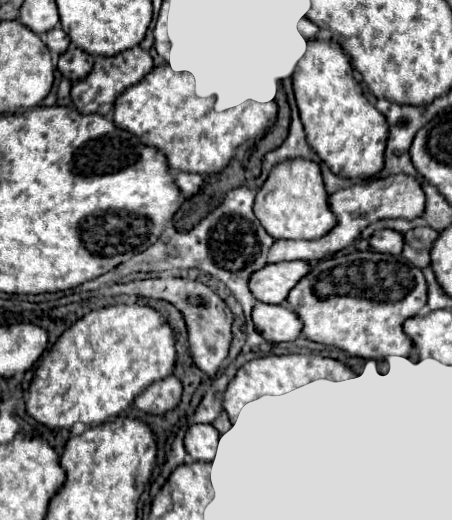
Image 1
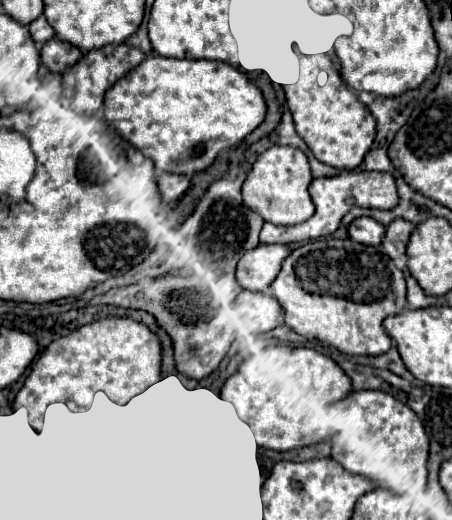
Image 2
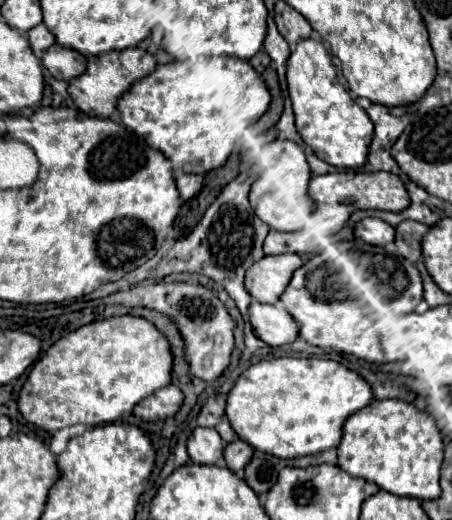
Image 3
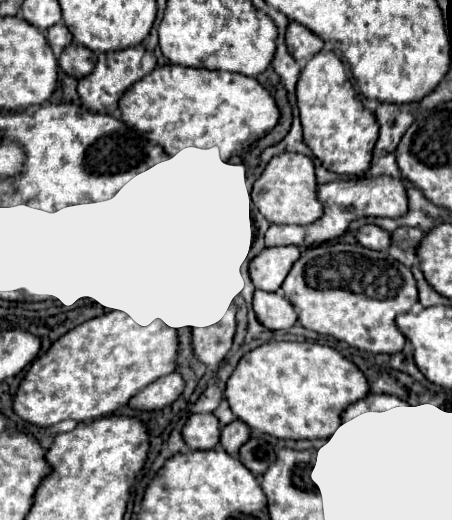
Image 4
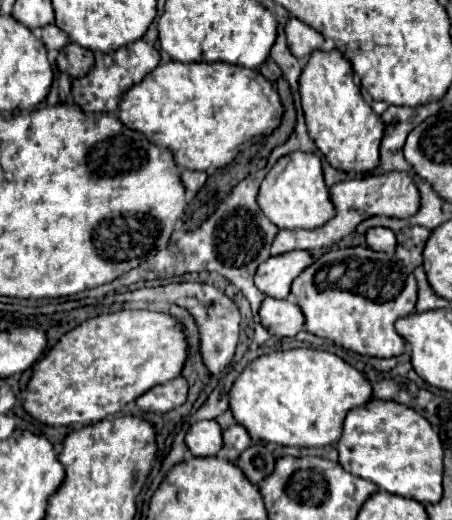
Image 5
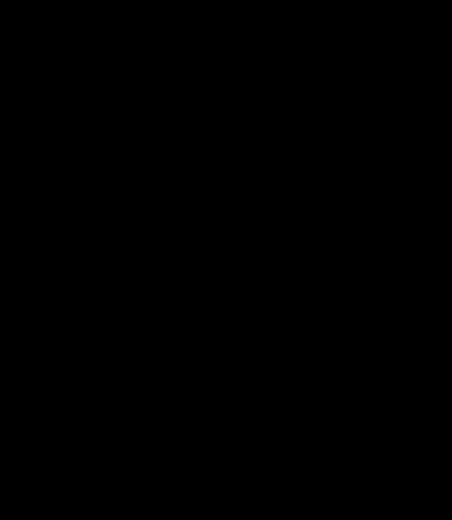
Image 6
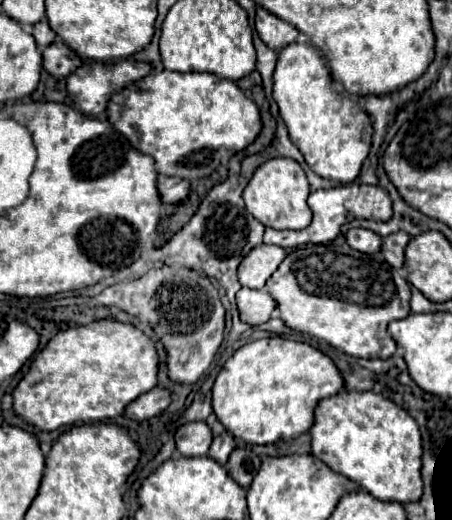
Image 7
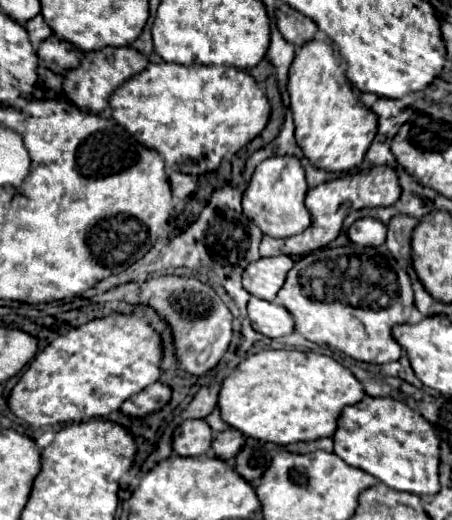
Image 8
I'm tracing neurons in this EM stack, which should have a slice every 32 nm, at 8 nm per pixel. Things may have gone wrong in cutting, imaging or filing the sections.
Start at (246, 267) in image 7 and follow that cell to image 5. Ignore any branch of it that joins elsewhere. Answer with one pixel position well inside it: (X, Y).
(275, 278)

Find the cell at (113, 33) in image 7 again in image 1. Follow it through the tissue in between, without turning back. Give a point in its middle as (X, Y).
(102, 9)

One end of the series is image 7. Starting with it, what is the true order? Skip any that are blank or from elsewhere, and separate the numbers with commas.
7, 2, 8, 3, 4, 1, 5

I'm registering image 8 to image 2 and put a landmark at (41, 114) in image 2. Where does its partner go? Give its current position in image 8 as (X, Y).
(31, 108)

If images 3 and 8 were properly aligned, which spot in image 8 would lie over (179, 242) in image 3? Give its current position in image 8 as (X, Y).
(178, 238)

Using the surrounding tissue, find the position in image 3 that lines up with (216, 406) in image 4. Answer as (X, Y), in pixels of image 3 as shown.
(220, 423)

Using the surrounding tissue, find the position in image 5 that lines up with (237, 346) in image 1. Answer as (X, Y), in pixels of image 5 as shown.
(242, 344)

